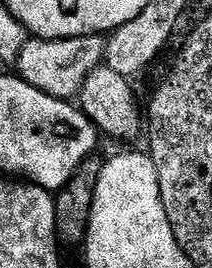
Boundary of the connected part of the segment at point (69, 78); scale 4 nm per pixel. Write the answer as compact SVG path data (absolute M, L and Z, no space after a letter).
M103 36L71 37L46 41L40 38L29 38L22 49L22 55L16 64L17 74L32 87L38 88L51 97L72 99L79 94L82 83L103 62L106 41Z

